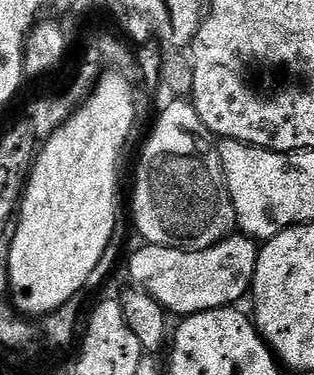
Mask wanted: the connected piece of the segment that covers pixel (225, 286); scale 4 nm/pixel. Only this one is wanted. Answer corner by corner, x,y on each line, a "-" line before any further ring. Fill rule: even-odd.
230,235
206,249
172,249
148,243
140,247
129,257
130,282
150,293
170,314
178,313
178,318
236,306
237,300
252,290
259,245
248,235

